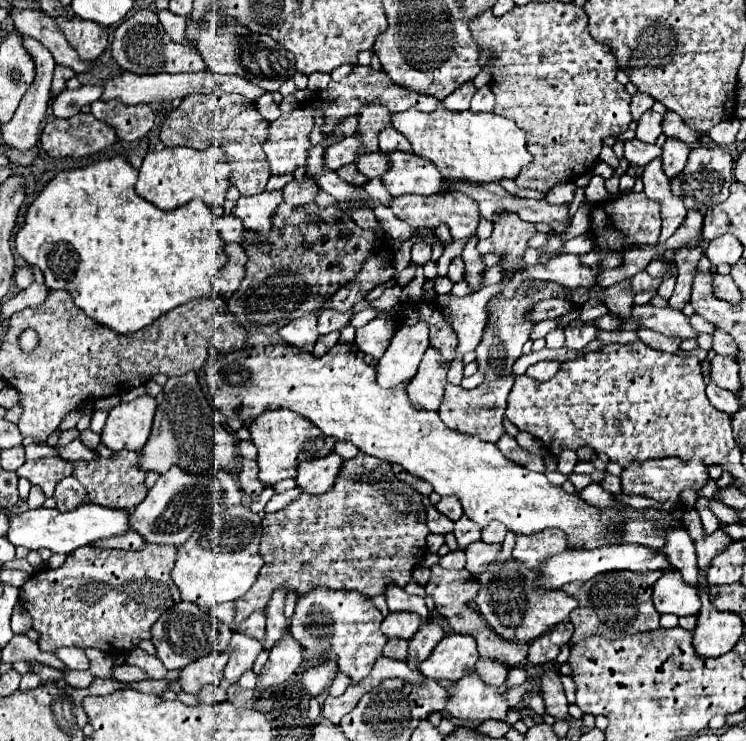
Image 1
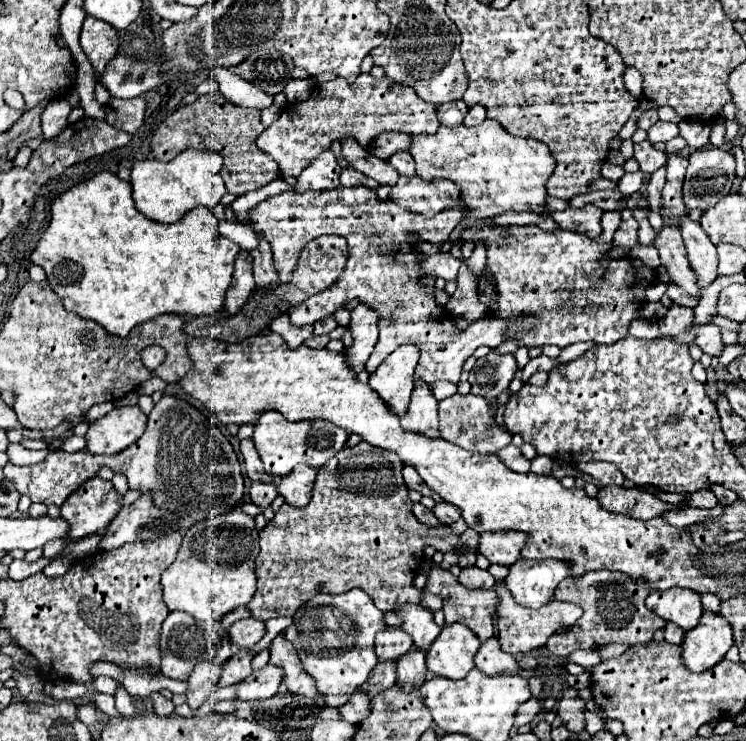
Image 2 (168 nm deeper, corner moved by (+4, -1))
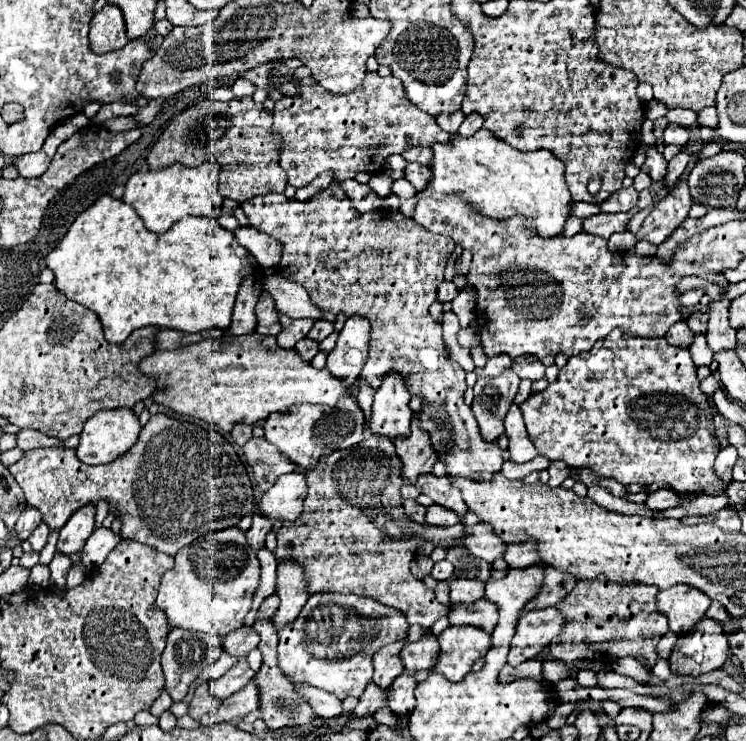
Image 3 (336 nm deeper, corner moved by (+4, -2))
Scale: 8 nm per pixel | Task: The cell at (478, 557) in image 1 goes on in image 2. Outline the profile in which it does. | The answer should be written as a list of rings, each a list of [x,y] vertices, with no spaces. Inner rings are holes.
[[[474,565],[472,567],[464,567],[460,577],[458,577],[458,581],[464,587],[468,587],[468,589],[492,589],[494,583],[496,583],[496,579],[488,571],[478,569]]]

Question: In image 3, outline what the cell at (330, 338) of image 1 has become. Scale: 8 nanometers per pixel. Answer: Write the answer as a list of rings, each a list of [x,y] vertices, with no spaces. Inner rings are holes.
[[[304,338],[304,340],[300,340],[300,342],[294,346],[294,350],[300,354],[300,358],[302,358],[304,362],[310,362],[310,360],[318,354],[318,342],[312,342],[310,338]]]

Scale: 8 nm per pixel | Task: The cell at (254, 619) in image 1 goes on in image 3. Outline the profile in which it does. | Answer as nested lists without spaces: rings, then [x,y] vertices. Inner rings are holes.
[[[242,626],[240,630],[226,634],[224,638],[224,652],[228,652],[230,656],[246,656],[256,646],[258,646],[258,634],[254,628]]]

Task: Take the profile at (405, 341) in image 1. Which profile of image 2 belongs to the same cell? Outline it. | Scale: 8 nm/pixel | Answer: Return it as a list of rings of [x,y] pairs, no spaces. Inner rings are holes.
[[[414,343],[400,345],[368,377],[368,385],[376,393],[380,393],[380,397],[388,405],[392,405],[398,415],[404,415],[408,409],[410,393],[414,389],[414,369],[418,365],[418,357],[420,349],[416,349]]]

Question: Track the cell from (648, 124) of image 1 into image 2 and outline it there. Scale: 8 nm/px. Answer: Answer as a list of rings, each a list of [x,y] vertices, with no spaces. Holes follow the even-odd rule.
[[[656,121],[650,129],[648,129],[648,141],[650,143],[658,143],[658,141],[668,141],[672,137],[678,135],[678,127],[674,123],[666,123],[666,121]]]

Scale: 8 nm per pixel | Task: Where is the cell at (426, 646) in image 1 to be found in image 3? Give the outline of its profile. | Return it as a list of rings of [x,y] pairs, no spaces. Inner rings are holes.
[[[400,674],[400,678],[396,678],[396,682],[392,682],[392,686],[388,688],[388,706],[396,716],[408,716],[414,706],[416,706],[416,698],[414,698],[414,688],[416,688],[416,680],[414,674]]]

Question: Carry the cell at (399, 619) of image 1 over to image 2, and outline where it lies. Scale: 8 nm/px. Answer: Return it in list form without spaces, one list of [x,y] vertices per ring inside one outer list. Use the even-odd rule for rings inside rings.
[[[386,627],[376,633],[378,659],[398,659],[412,647],[412,639],[400,627]]]

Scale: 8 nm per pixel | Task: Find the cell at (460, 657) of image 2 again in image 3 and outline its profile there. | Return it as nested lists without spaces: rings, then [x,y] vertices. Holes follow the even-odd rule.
[[[448,626],[440,636],[440,654],[434,672],[444,674],[452,682],[460,682],[472,664],[486,656],[492,648],[492,638],[476,626]]]

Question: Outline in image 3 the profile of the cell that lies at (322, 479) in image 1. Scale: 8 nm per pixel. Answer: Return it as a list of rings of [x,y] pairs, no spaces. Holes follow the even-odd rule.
[[[296,470],[296,474],[284,474],[268,492],[264,492],[258,512],[270,520],[294,522],[304,506],[304,492],[306,480],[300,470]]]

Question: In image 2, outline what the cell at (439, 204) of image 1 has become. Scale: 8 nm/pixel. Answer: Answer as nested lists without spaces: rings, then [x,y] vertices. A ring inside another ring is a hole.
[[[336,187],[330,191],[308,191],[308,193],[296,193],[296,191],[286,191],[280,195],[274,195],[266,201],[262,201],[260,205],[256,205],[250,213],[252,223],[256,225],[258,231],[264,233],[264,237],[268,239],[268,243],[272,245],[272,253],[274,253],[274,267],[278,271],[278,277],[282,281],[290,279],[290,273],[298,261],[300,251],[304,249],[304,245],[312,239],[312,237],[320,237],[322,233],[334,233],[334,235],[342,235],[348,239],[348,249],[350,249],[350,259],[348,265],[344,269],[344,273],[340,275],[340,279],[328,289],[322,291],[310,299],[306,299],[302,305],[294,305],[290,307],[288,315],[290,321],[294,325],[312,325],[314,321],[326,319],[330,315],[334,315],[340,307],[346,305],[346,301],[350,299],[360,299],[362,303],[378,309],[379,313],[379,336],[374,347],[374,353],[370,355],[366,369],[368,373],[372,373],[388,353],[392,353],[396,347],[404,345],[404,343],[414,343],[420,347],[420,361],[416,365],[416,377],[422,377],[424,381],[438,381],[438,379],[448,379],[458,383],[458,377],[462,373],[462,365],[464,361],[474,353],[476,347],[480,345],[494,345],[498,347],[502,341],[506,341],[508,337],[512,337],[512,333],[518,333],[522,329],[534,327],[540,323],[540,317],[536,315],[518,315],[514,319],[500,319],[500,317],[482,317],[476,323],[472,323],[466,331],[456,331],[454,323],[440,323],[440,321],[450,322],[453,318],[446,314],[446,310],[434,303],[434,275],[426,273],[424,269],[420,269],[418,265],[418,255],[420,249],[416,245],[412,245],[412,241],[408,239],[410,233],[416,233],[418,239],[422,241],[430,241],[430,243],[444,243],[448,239],[448,235],[452,233],[452,229],[460,223],[462,215],[464,215],[464,205],[454,205],[450,209],[444,209],[440,213],[436,213],[434,217],[424,217],[420,213],[410,213],[400,209],[398,205],[394,205],[390,199],[388,201],[380,201],[376,197],[376,191],[370,187]]]

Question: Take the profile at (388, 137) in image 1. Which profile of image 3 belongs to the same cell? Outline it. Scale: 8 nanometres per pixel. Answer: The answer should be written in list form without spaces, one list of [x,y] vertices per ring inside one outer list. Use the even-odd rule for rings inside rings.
[[[416,162],[408,164],[408,168],[406,168],[406,180],[408,180],[418,192],[426,190],[430,178],[432,178],[430,166],[422,166],[422,164],[416,164]]]

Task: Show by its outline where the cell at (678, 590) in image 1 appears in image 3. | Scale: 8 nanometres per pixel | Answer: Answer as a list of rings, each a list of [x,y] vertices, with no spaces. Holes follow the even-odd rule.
[[[676,584],[658,592],[658,610],[668,618],[670,630],[684,636],[706,614],[710,598],[698,588]]]

